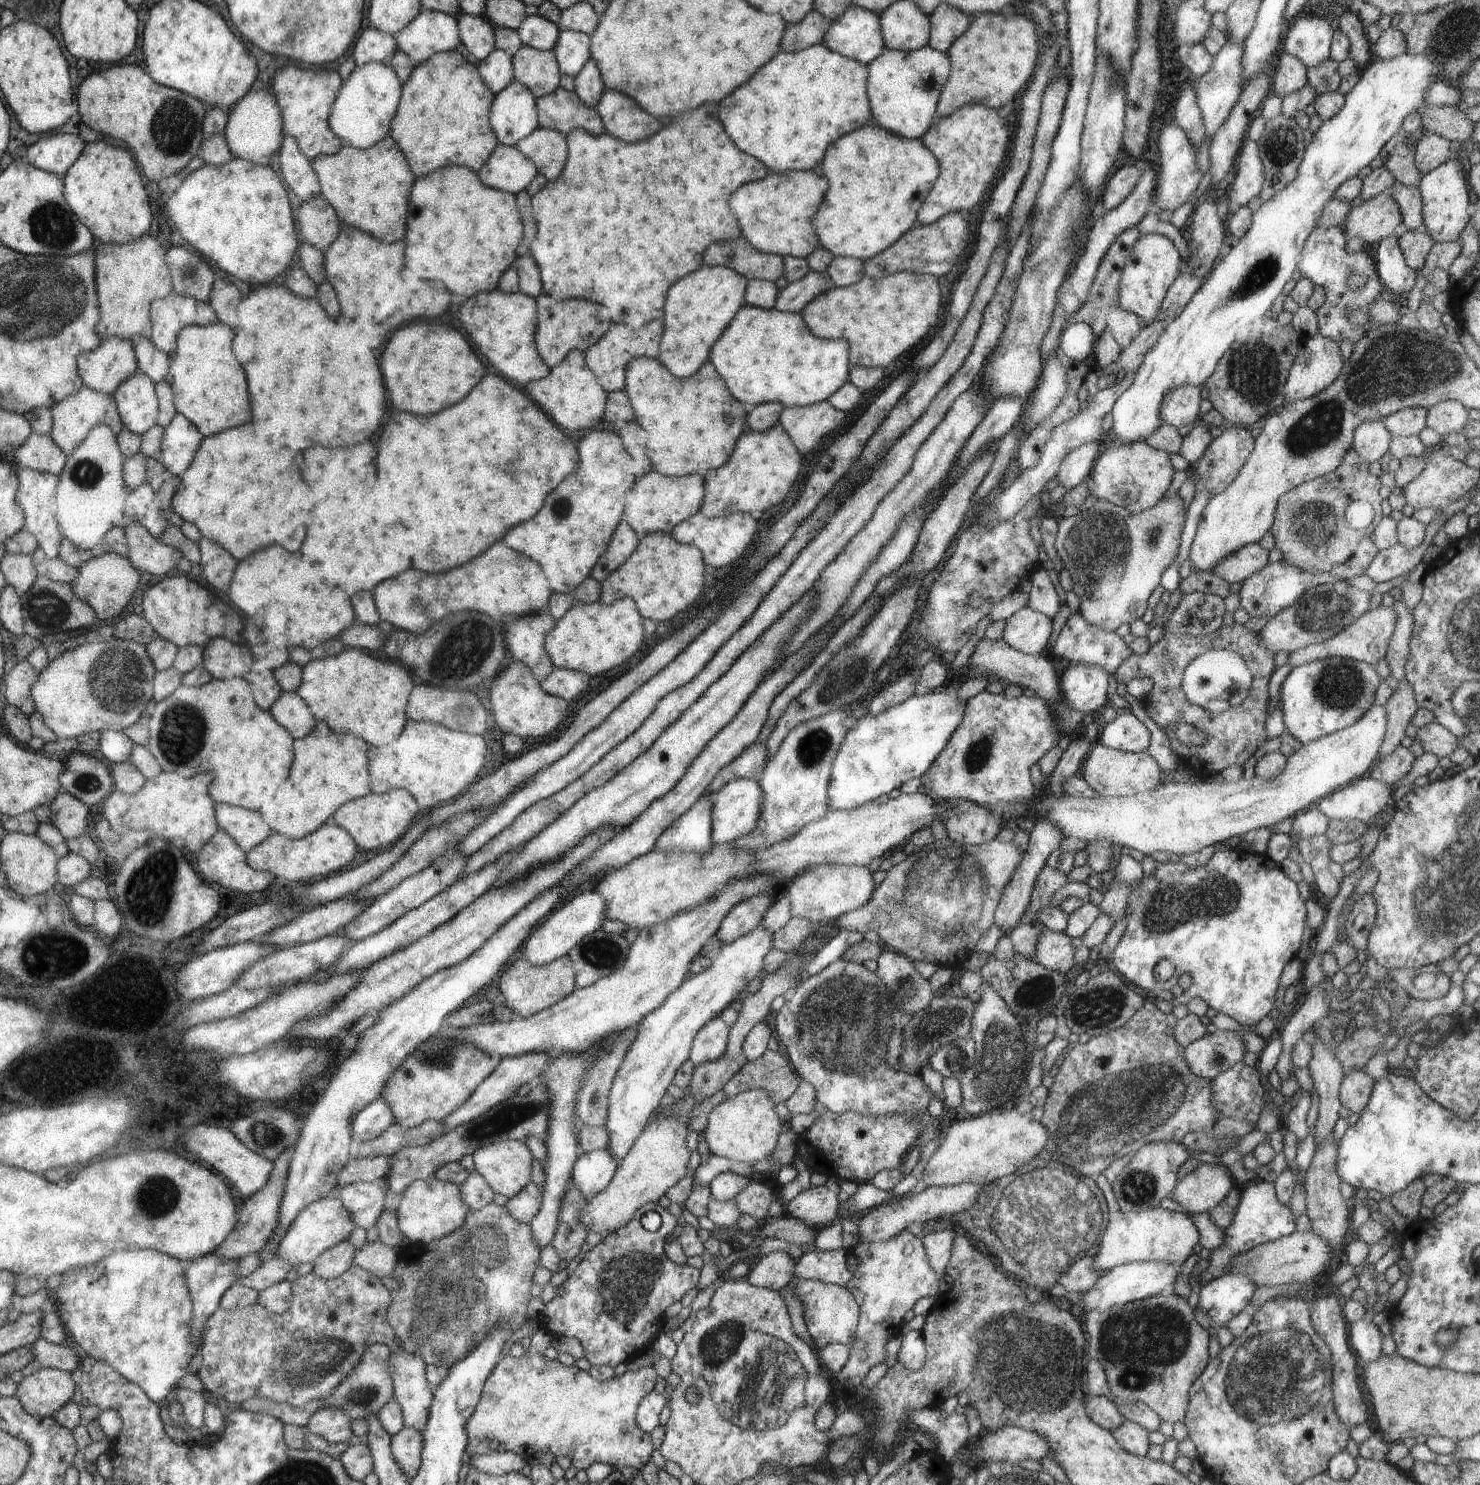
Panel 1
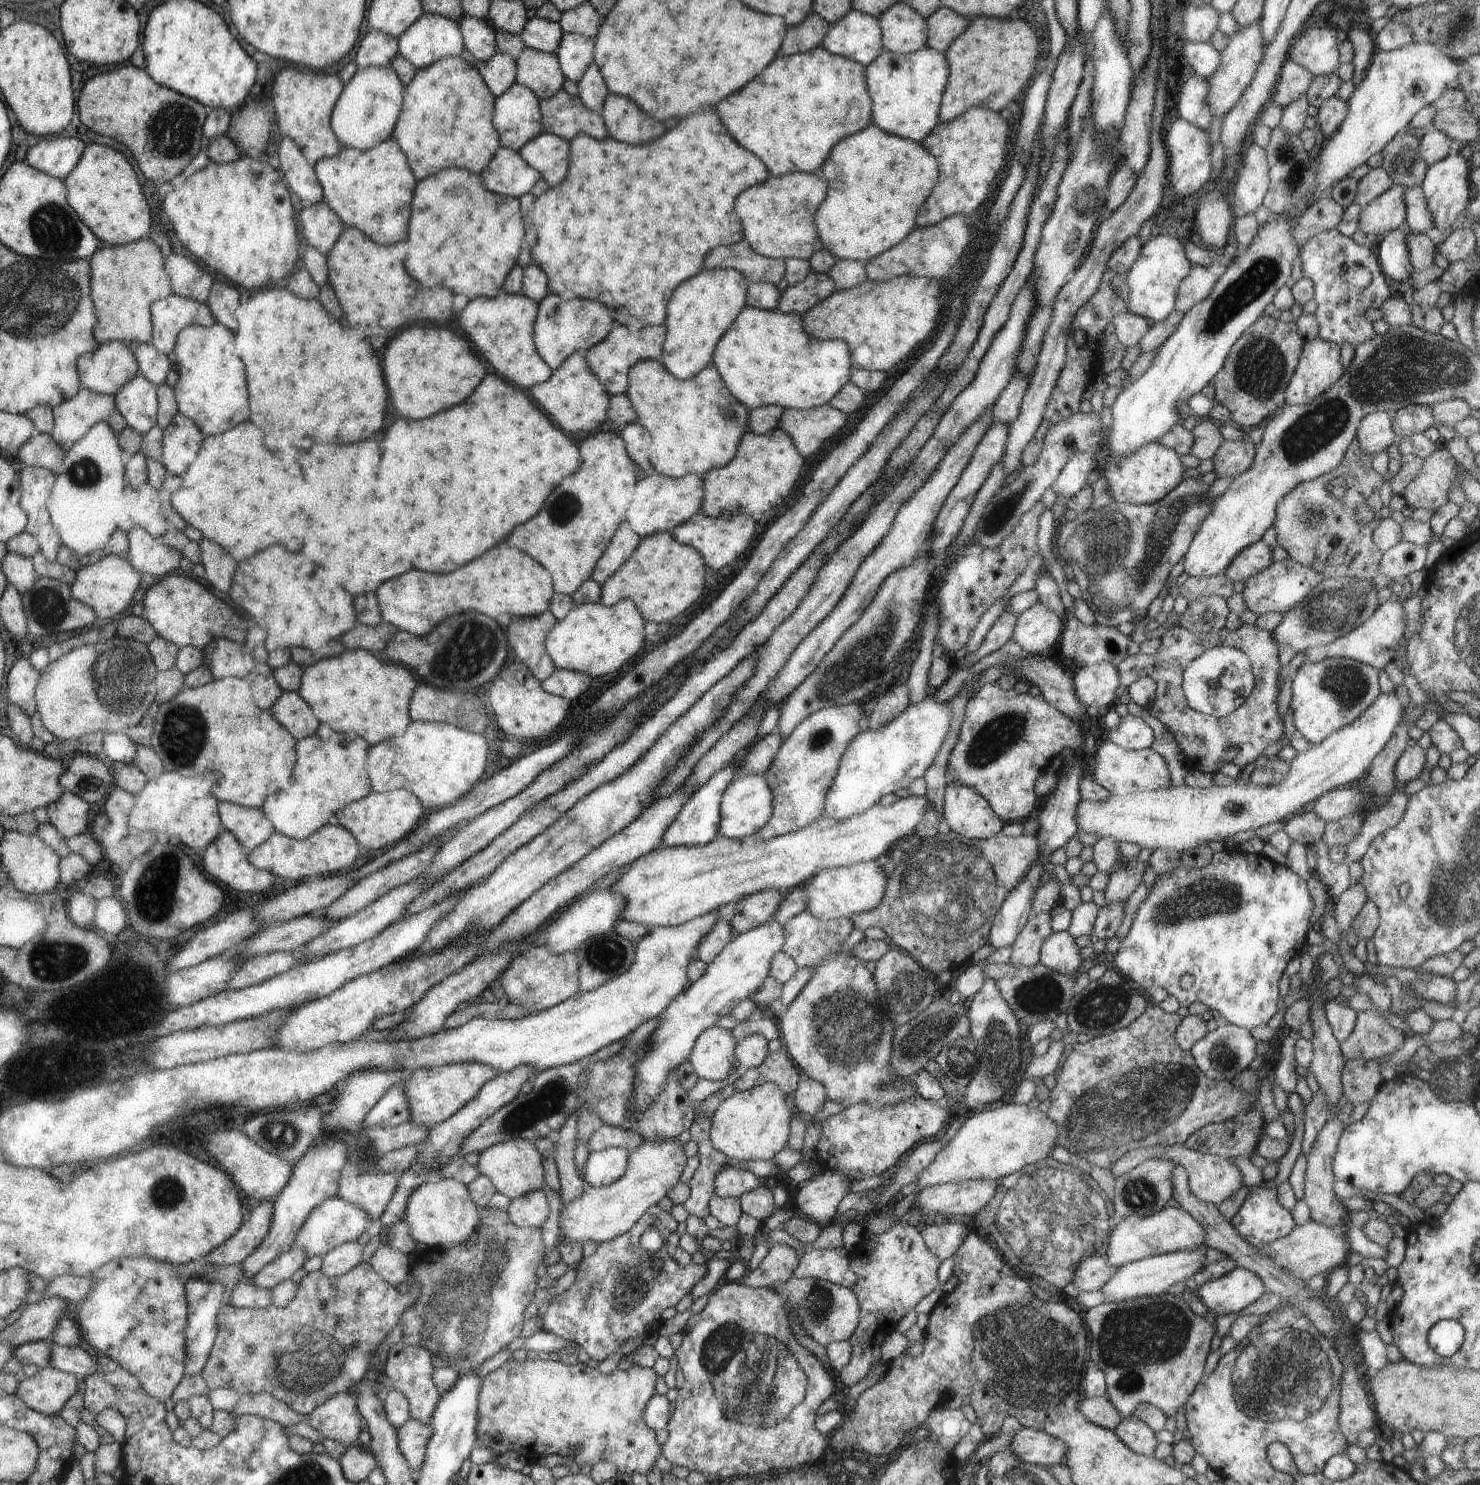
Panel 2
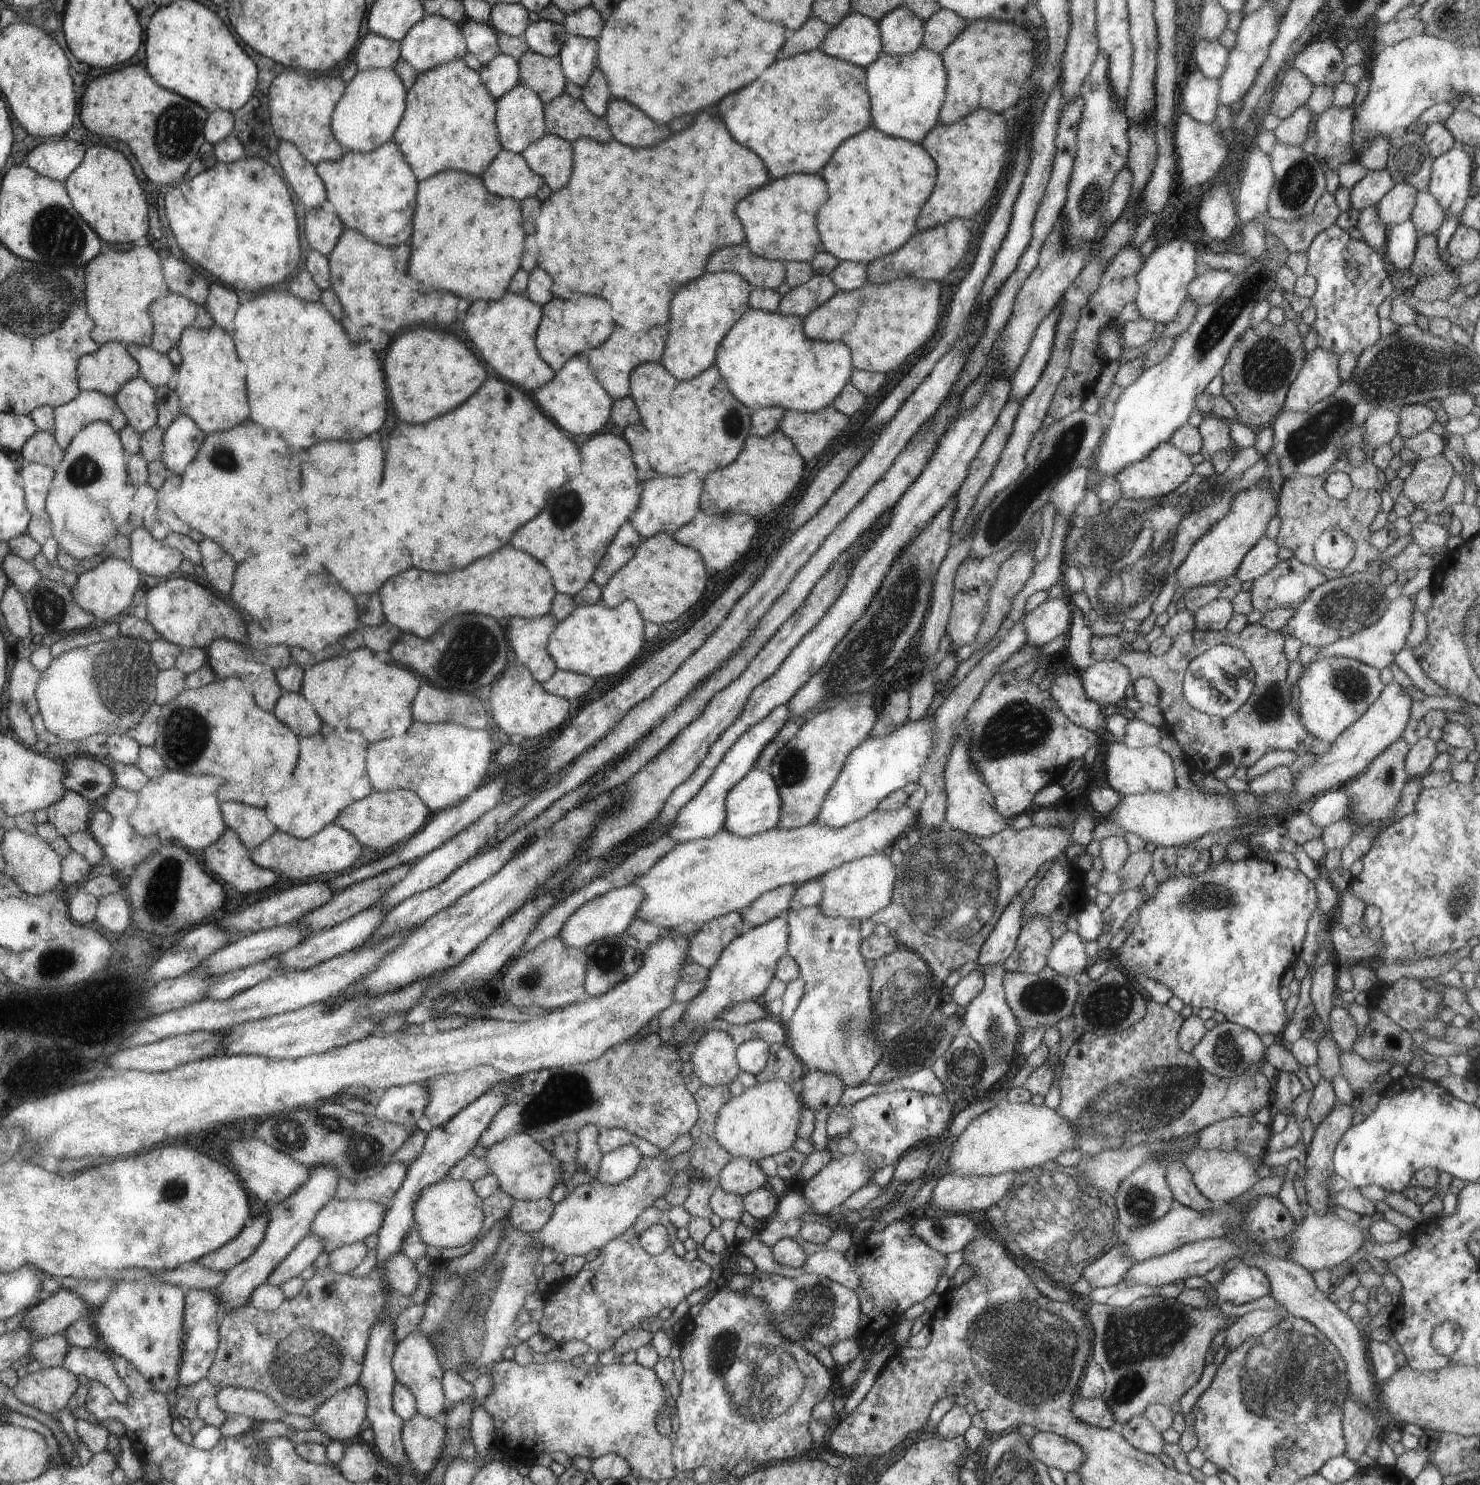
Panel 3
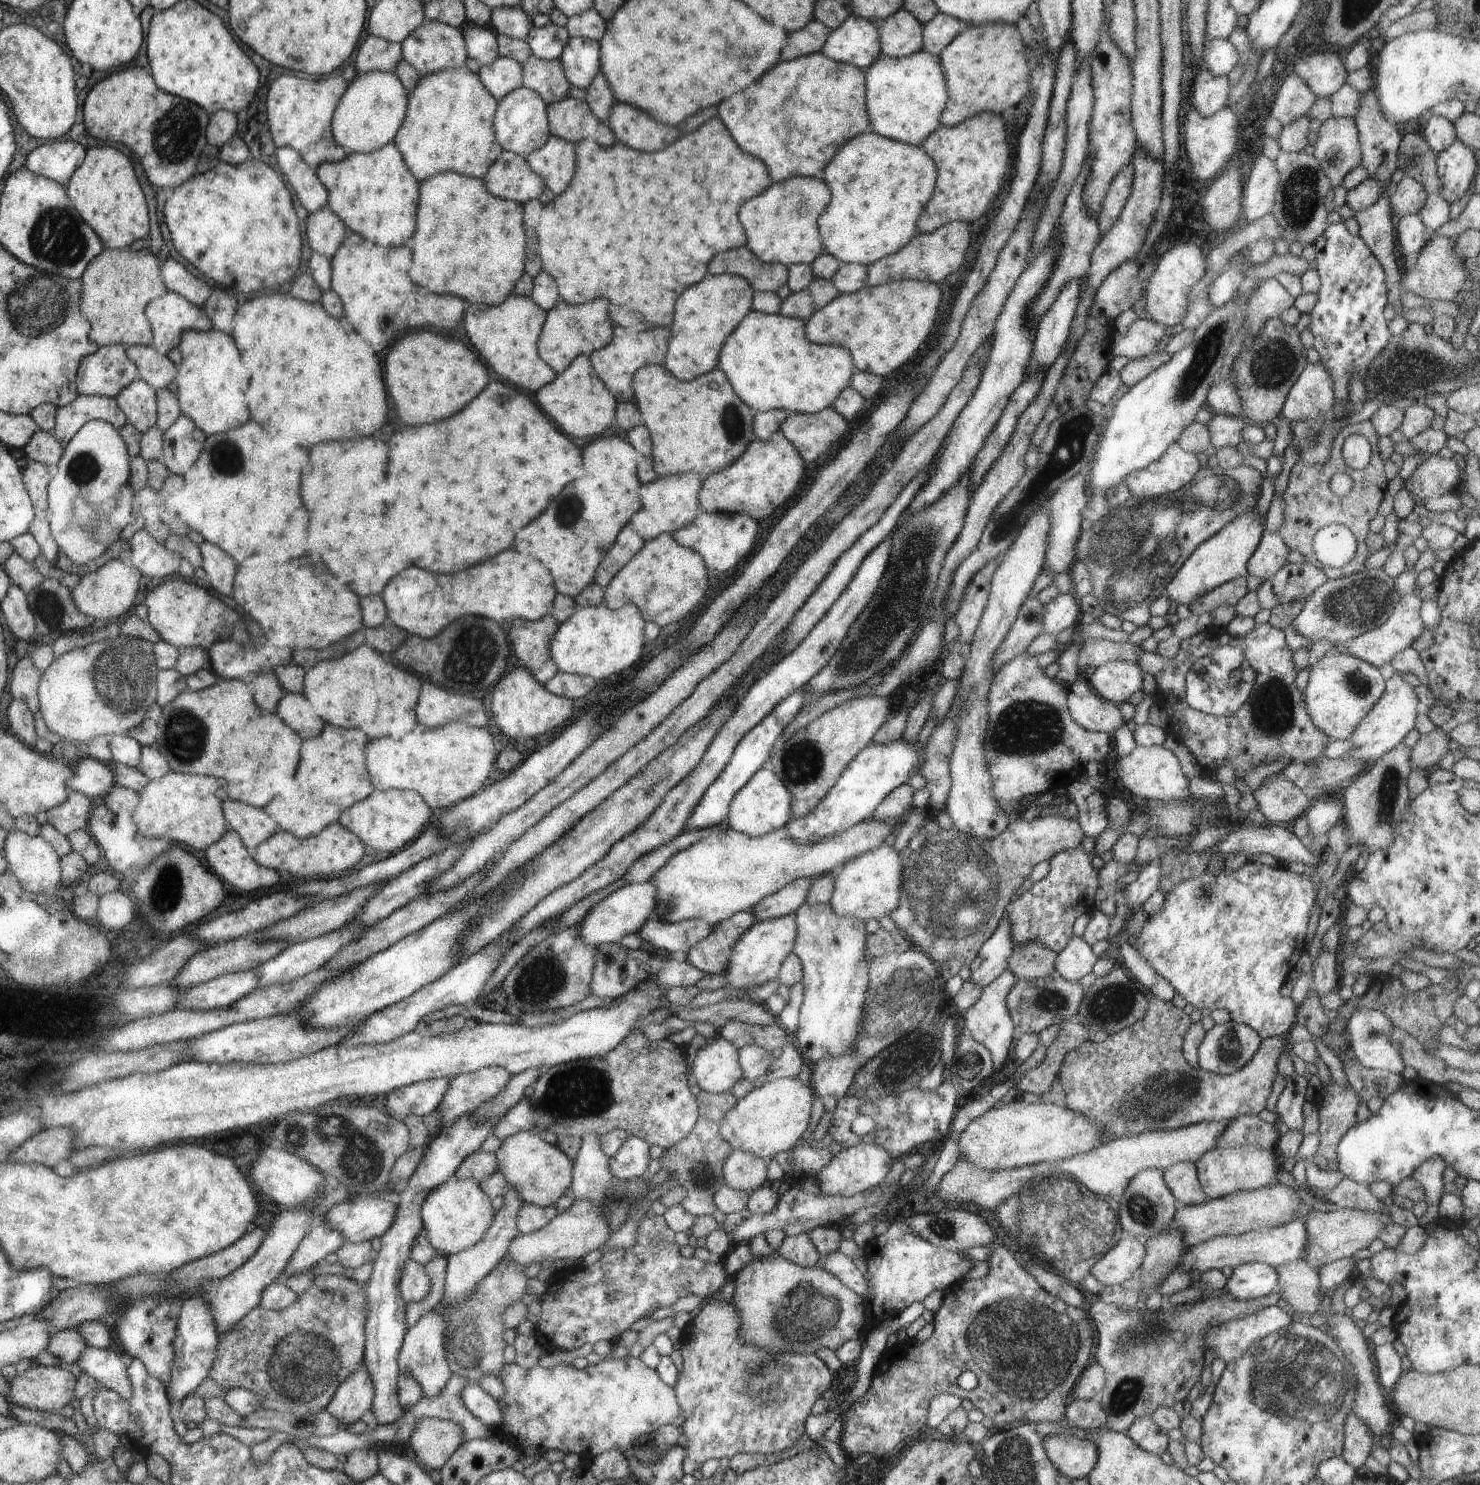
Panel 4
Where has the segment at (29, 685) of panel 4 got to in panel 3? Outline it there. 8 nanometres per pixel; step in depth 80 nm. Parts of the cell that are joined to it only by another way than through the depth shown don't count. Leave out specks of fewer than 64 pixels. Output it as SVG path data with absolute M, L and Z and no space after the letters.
M29 659L17 660L13 664L10 684L8 684L8 696L12 702L21 702L26 712L32 717L39 709L35 690L41 681L41 671Z

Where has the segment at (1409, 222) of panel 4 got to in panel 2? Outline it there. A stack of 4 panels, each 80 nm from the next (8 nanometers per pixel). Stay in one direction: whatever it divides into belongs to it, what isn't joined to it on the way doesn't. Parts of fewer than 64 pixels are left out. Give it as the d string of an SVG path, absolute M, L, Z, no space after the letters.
M1407 227L1390 231L1381 237L1379 246L1378 262L1382 272L1396 280L1396 282L1412 282L1411 274L1414 271L1413 264L1409 259L1408 245L1406 244Z

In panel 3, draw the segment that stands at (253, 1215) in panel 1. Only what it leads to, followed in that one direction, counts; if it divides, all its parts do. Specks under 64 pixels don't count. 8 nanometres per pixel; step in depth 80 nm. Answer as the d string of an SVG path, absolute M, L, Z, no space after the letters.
M257 1215L252 1224L243 1228L242 1232L230 1243L223 1244L214 1252L204 1255L196 1263L209 1269L228 1272L243 1260L246 1260L260 1246L269 1223L268 1215Z

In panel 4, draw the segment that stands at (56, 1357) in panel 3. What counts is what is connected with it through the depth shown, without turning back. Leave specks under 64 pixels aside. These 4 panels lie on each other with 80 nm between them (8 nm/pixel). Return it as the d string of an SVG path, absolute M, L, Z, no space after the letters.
M66 1329L51 1334L46 1351L58 1358L60 1366L68 1368L79 1359L86 1347L77 1330Z

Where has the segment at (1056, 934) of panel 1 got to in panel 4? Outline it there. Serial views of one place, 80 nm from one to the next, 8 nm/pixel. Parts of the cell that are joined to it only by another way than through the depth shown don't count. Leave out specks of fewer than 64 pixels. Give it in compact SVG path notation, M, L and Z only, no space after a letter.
M1074 935L1068 944L1056 955L1054 970L1069 981L1078 981L1090 974L1098 957L1092 947L1081 937Z

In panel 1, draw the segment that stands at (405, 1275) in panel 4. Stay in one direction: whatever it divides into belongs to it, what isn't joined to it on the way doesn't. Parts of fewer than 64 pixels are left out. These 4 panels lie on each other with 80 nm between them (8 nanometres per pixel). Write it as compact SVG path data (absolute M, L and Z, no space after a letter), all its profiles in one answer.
M380 1240L373 1243L366 1242L355 1252L352 1265L374 1273L377 1277L390 1277L399 1257L398 1251Z

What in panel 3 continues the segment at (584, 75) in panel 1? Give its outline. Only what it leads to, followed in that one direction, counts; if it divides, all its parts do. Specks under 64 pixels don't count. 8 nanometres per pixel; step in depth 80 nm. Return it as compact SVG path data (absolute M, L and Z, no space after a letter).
M595 68L591 78L582 87L581 99L587 108L596 116L603 117L607 114L607 108L614 96L607 83L607 77L598 68Z

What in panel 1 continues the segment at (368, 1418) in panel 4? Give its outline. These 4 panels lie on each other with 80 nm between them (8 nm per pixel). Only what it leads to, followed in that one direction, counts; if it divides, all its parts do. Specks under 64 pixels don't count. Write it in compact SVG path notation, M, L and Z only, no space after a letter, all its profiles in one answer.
M322 1407L315 1412L304 1427L305 1432L312 1432L328 1442L348 1442L353 1433L350 1428L352 1418L335 1407Z

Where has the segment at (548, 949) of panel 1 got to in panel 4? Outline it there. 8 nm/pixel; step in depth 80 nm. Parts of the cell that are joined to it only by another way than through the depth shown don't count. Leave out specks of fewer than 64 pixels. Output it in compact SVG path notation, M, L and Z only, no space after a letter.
M648 880L643 883L627 884L602 900L599 900L579 922L578 935L584 944L597 947L602 943L620 942L623 936L630 933L639 934L639 930L647 923L648 918L652 917L655 910L657 890Z

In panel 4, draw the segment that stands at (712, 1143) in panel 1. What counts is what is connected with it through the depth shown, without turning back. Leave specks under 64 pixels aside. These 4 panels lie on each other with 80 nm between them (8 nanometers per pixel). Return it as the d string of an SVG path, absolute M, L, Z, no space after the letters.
M782 1077L767 1081L761 1087L752 1089L743 1099L737 1099L737 1103L721 1120L720 1134L732 1145L733 1150L771 1160L778 1152L793 1150L800 1139L808 1134L814 1099L816 1096L811 1086L802 1084L798 1078Z

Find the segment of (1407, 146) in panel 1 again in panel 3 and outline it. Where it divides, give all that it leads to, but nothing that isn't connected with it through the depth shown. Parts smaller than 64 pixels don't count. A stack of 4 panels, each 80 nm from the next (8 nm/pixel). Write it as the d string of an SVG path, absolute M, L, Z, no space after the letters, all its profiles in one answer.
M1413 128L1392 137L1387 169L1395 183L1408 183L1417 191L1426 191L1433 160L1423 135Z

